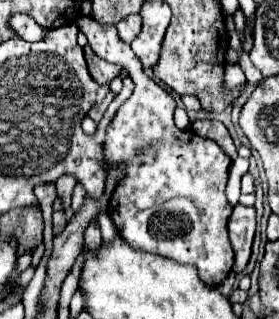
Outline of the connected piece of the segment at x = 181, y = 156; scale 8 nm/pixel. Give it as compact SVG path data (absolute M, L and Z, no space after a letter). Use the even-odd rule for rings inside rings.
M83 16L77 26L79 30L83 30L89 46L97 56L123 66L135 82L131 98L117 110L113 122L109 124L103 144L103 156L107 158L107 162L123 168L121 182L115 186L107 206L107 214L111 216L119 236L127 240L135 250L157 254L179 264L193 264L199 272L199 278L207 286L219 286L233 266L233 248L227 236L227 220L233 206L225 196L231 158L219 148L217 142L199 136L193 130L179 130L175 126L173 110L177 104L173 96L143 72L141 62L133 54L131 46L119 40L115 26L101 26L89 16Z

